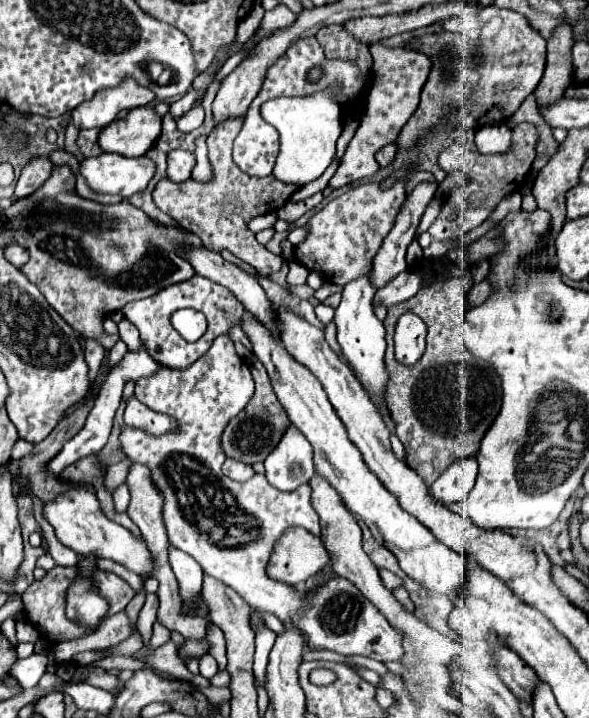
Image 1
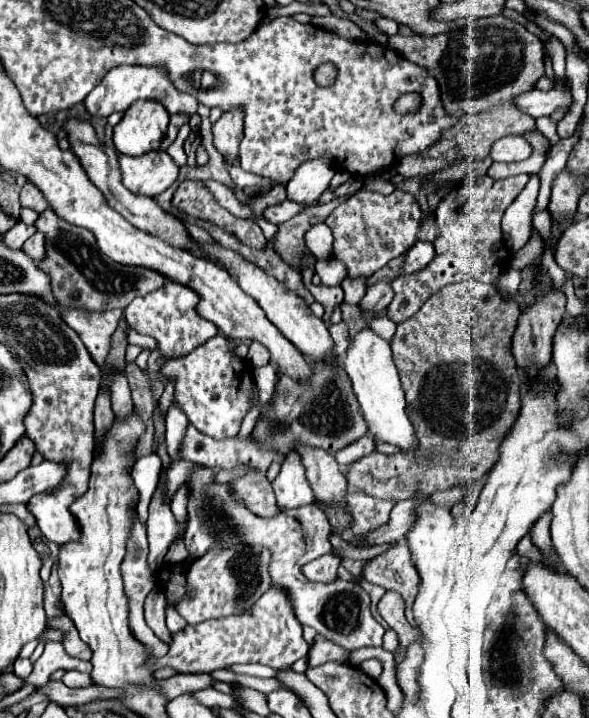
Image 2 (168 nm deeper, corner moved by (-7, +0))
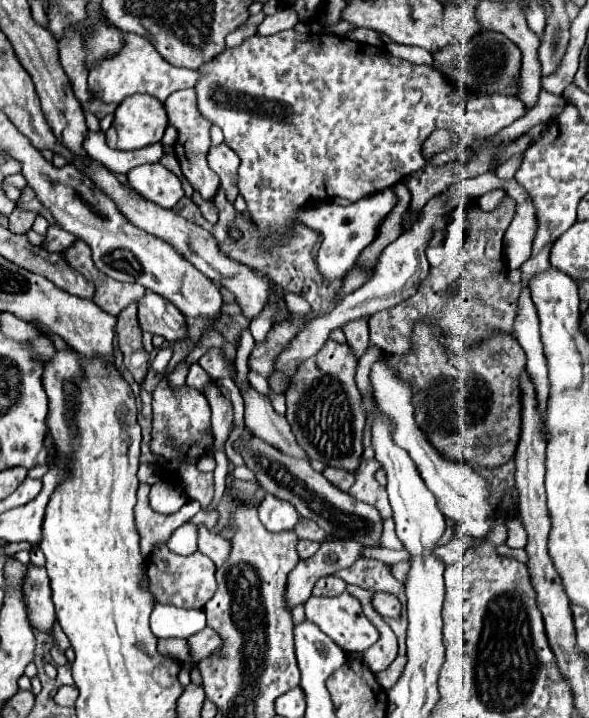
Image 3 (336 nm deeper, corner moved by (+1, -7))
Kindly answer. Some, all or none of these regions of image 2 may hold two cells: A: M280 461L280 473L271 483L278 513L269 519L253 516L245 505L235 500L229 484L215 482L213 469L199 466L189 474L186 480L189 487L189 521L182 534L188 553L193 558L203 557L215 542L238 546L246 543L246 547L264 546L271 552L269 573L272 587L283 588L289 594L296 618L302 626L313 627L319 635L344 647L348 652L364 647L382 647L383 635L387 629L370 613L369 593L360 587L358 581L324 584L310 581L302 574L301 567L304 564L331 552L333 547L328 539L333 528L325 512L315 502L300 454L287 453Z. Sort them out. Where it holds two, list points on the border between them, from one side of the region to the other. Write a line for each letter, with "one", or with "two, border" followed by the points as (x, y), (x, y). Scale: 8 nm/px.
A: two, border (315, 503), (311, 502), (297, 508), (277, 508)

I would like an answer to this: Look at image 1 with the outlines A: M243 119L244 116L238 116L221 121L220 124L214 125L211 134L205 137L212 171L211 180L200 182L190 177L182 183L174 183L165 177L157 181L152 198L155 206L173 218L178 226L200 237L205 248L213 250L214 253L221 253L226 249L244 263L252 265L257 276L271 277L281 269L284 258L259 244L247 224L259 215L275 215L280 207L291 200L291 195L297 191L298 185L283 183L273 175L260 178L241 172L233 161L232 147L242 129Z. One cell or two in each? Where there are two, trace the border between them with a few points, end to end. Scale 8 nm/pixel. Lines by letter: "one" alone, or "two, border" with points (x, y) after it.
A: one

